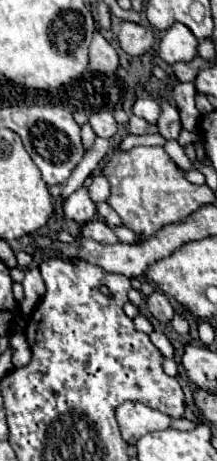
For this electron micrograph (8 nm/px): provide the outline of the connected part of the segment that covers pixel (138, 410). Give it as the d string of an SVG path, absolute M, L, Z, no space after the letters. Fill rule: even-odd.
M123 403L117 407L117 421L121 427L121 435L127 443L135 443L141 435L153 432L155 429L165 430L172 428L180 431L189 431L197 426L195 420L173 419L163 413L143 405L143 403Z

